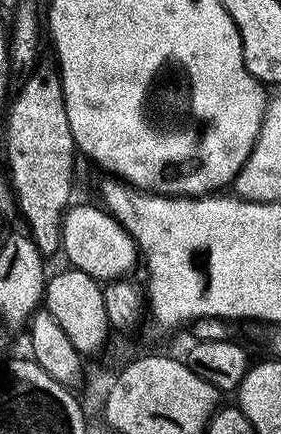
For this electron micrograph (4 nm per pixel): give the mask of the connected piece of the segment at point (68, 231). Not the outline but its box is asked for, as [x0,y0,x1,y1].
[61,204,137,283]

